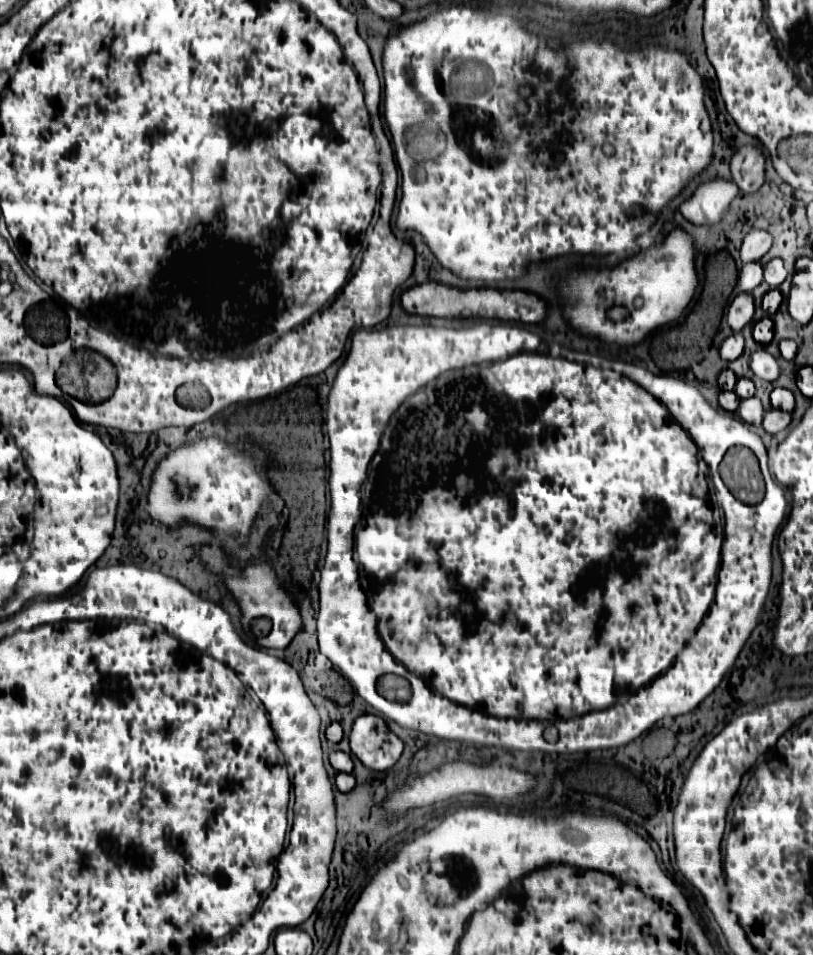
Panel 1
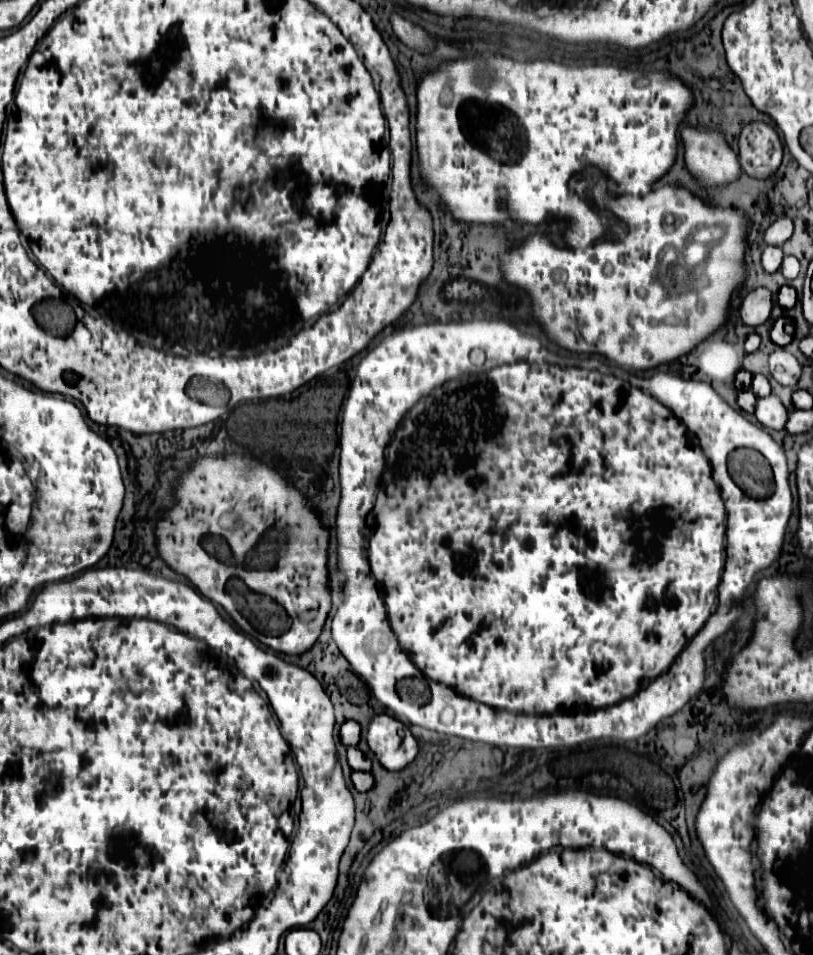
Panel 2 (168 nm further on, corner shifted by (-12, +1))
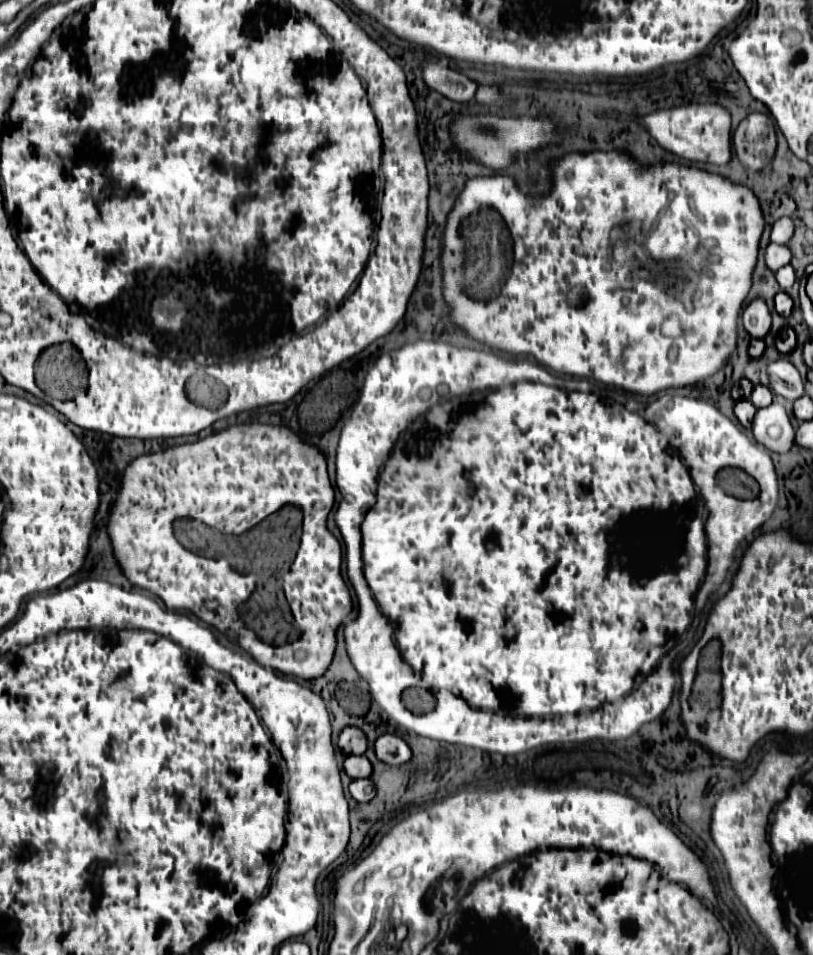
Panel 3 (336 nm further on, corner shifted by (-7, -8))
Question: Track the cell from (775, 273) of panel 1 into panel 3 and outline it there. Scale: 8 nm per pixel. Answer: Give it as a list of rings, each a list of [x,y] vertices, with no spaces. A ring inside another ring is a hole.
[[[792,265],[780,267],[780,269],[776,271],[776,281],[780,283],[782,291],[788,291],[788,289],[792,287],[792,283],[794,283],[794,269],[792,269]]]

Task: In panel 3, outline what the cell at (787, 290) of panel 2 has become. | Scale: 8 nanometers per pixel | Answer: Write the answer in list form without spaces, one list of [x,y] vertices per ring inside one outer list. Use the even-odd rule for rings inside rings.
[[[778,293],[776,295],[776,311],[778,311],[778,315],[782,315],[782,317],[788,317],[790,315],[790,311],[792,311],[792,299],[790,299],[790,295],[788,293]]]

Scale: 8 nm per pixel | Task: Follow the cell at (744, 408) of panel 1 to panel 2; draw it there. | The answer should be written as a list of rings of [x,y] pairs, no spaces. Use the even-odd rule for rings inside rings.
[[[771,394],[767,398],[757,398],[757,406],[755,406],[755,418],[759,420],[759,424],[773,428],[773,430],[783,430],[787,424],[787,410],[783,406],[783,402]]]

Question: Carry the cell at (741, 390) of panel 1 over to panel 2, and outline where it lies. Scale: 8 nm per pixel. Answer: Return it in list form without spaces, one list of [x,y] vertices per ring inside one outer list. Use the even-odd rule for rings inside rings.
[[[761,374],[753,376],[753,384],[751,384],[751,390],[757,398],[763,398],[763,396],[769,396],[771,394],[771,386],[769,386],[769,380]]]

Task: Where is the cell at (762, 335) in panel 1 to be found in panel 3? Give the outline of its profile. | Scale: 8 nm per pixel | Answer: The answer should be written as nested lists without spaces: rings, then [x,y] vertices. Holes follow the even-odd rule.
[[[784,329],[786,333],[780,333],[778,335],[778,339],[776,339],[776,347],[778,347],[778,351],[780,353],[790,353],[792,349],[794,349],[794,345],[796,345],[796,335],[794,335],[794,331],[792,329]]]

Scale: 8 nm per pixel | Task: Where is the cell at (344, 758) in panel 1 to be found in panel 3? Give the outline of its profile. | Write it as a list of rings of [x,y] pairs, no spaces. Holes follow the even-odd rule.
[[[350,755],[344,761],[344,771],[352,777],[352,779],[360,779],[360,777],[370,777],[372,773],[372,765],[364,755]]]

